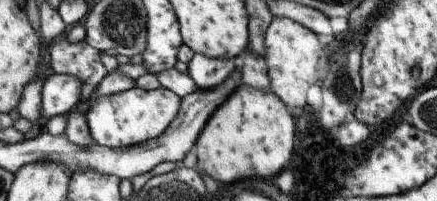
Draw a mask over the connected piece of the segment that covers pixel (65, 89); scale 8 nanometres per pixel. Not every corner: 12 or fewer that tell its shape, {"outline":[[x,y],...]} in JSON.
{"outline":[[44,75],[41,117],[73,109],[81,100],[80,79]]}

